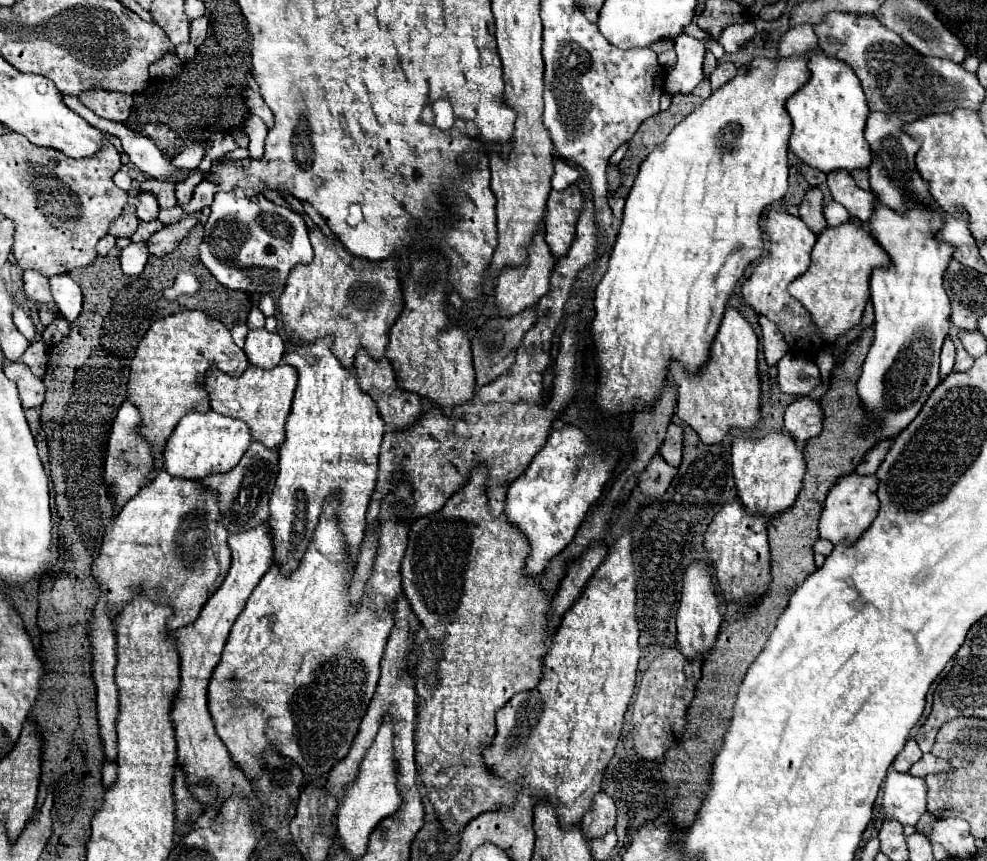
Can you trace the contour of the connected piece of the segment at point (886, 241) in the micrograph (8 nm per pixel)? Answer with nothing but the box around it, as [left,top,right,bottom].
[856,203,954,441]

